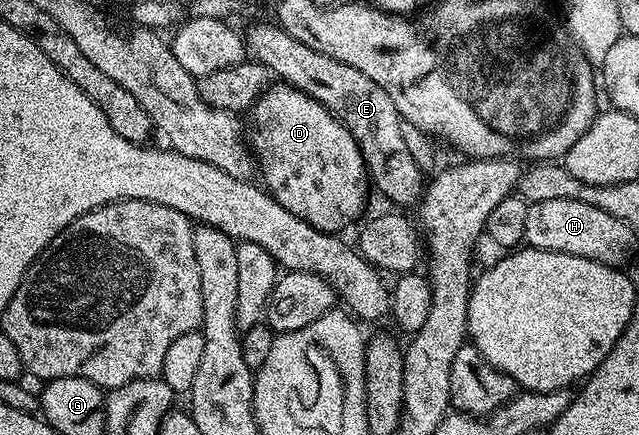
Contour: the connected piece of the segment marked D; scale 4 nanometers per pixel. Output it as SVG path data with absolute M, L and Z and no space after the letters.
M271 83L251 106L249 117L255 120L256 133L252 137L250 134L249 145L257 158L258 172L259 169L263 172L262 188L271 194L273 200L281 203L285 211L297 215L323 233L334 234L343 231L339 229L362 215L369 190L367 163L351 132L324 105L292 85Z

